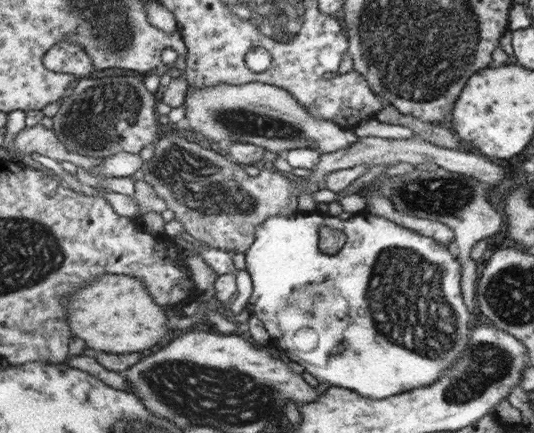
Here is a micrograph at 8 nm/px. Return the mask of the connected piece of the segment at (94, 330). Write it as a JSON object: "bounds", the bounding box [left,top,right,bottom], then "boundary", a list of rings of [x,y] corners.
{"bounds":[67,274,173,352],"boundary":[[[117,274],[97,276],[95,281],[71,294],[67,311],[73,332],[97,352],[142,352],[169,334],[167,325],[173,316],[156,303],[147,286],[137,278]]]}

